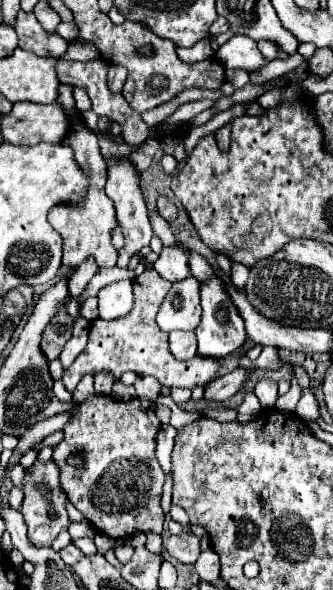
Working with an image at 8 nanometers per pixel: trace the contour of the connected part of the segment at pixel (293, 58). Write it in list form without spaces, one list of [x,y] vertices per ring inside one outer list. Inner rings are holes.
[[[298,53],[288,55],[286,59],[274,59],[263,68],[250,74],[250,81],[253,84],[263,84],[273,78],[280,77],[284,73],[290,72],[299,67],[305,59]]]

